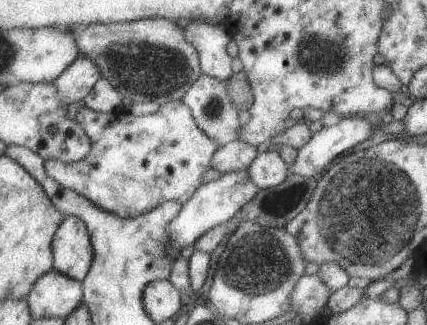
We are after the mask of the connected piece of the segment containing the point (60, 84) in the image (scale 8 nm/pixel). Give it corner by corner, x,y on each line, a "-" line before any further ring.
81,54
70,69
64,70
60,74
60,77
54,82
54,86
58,88
58,96
69,105
73,102
84,101
90,94
90,90
101,79
102,70
98,68
98,64
90,56

